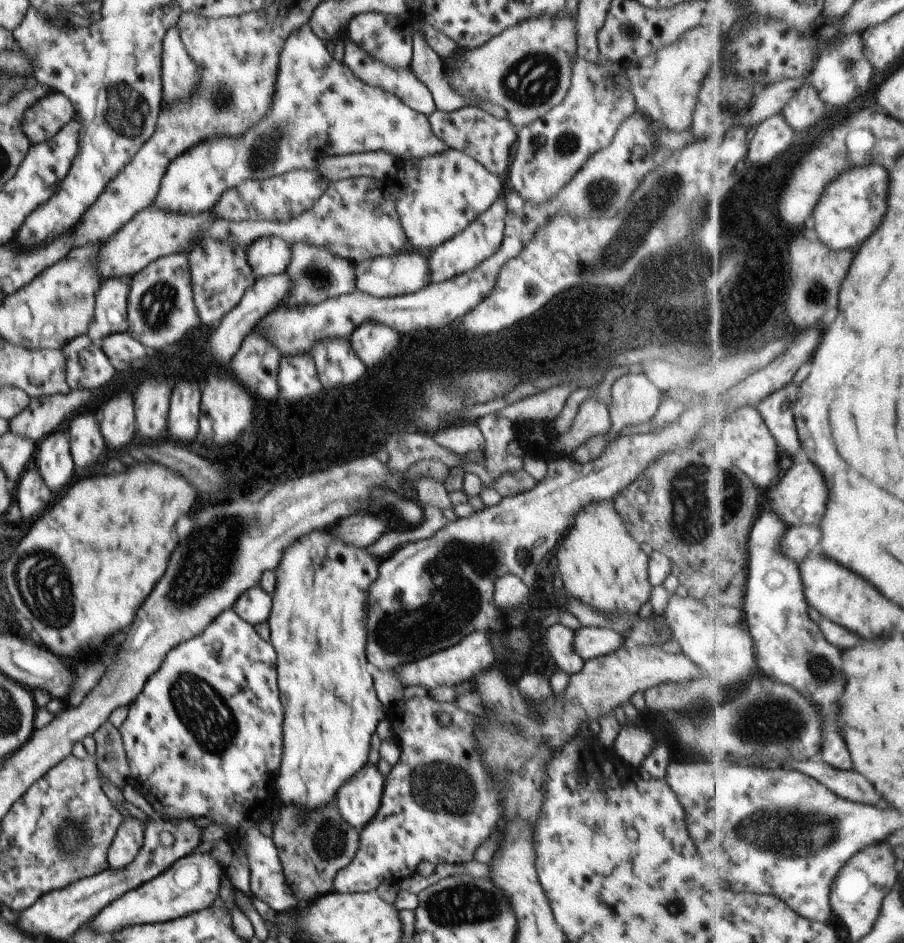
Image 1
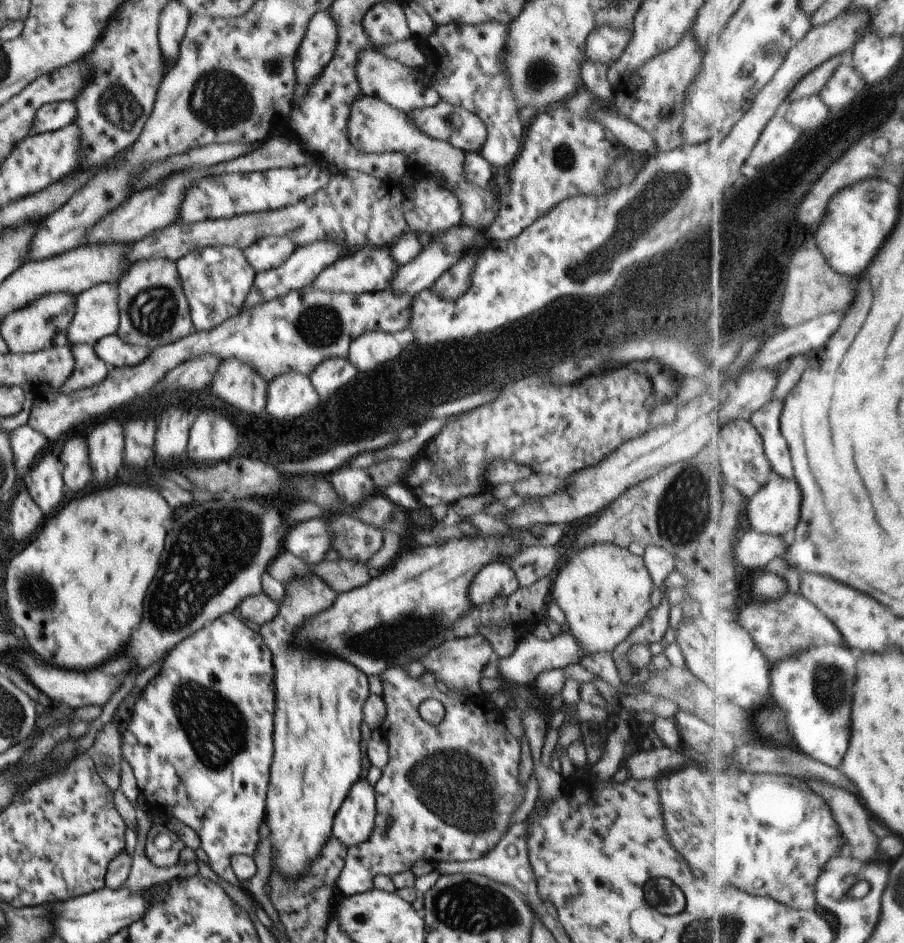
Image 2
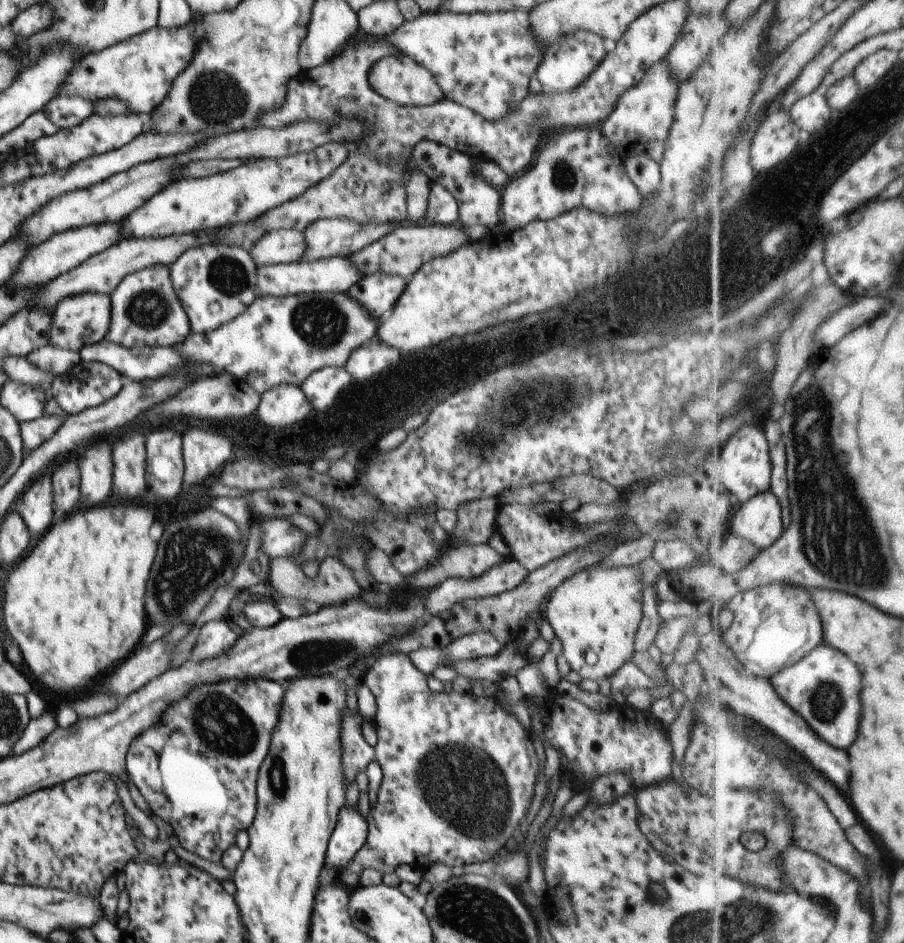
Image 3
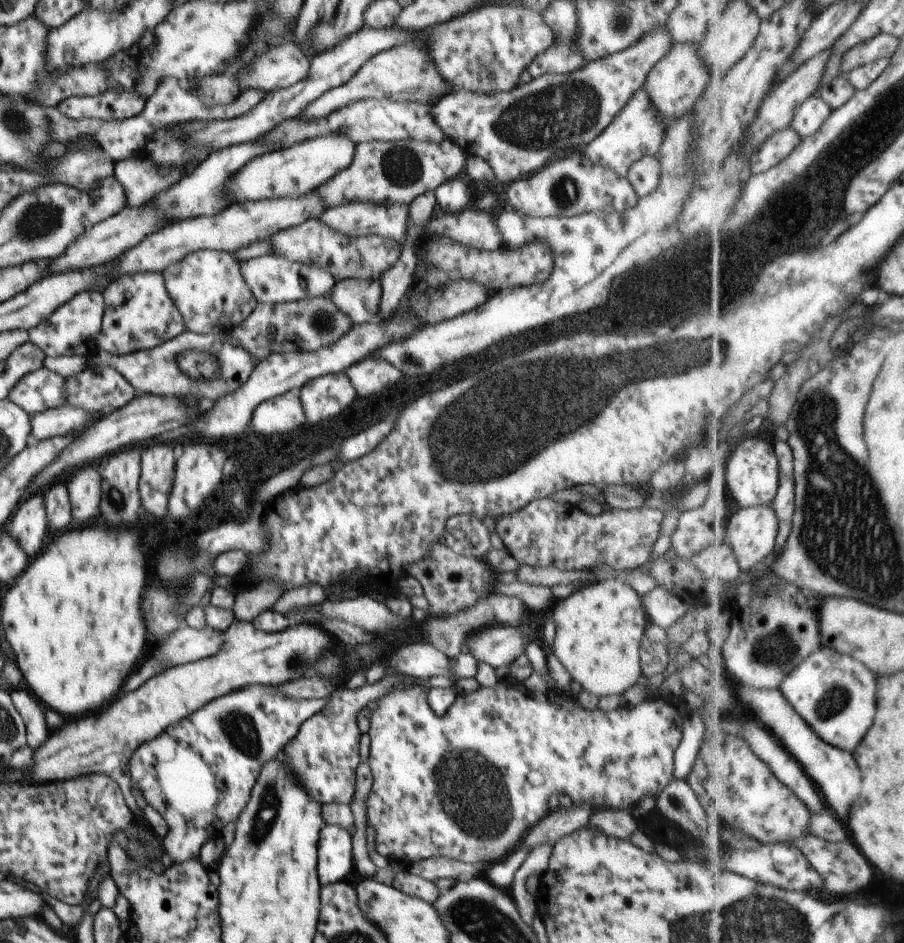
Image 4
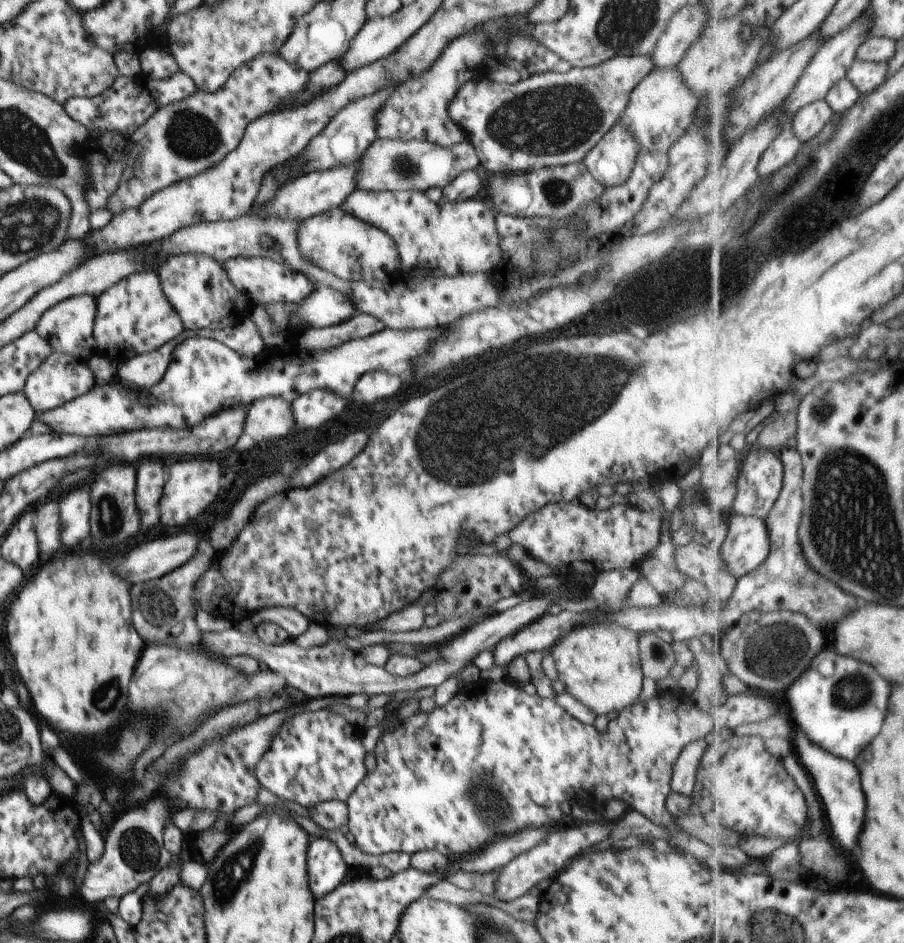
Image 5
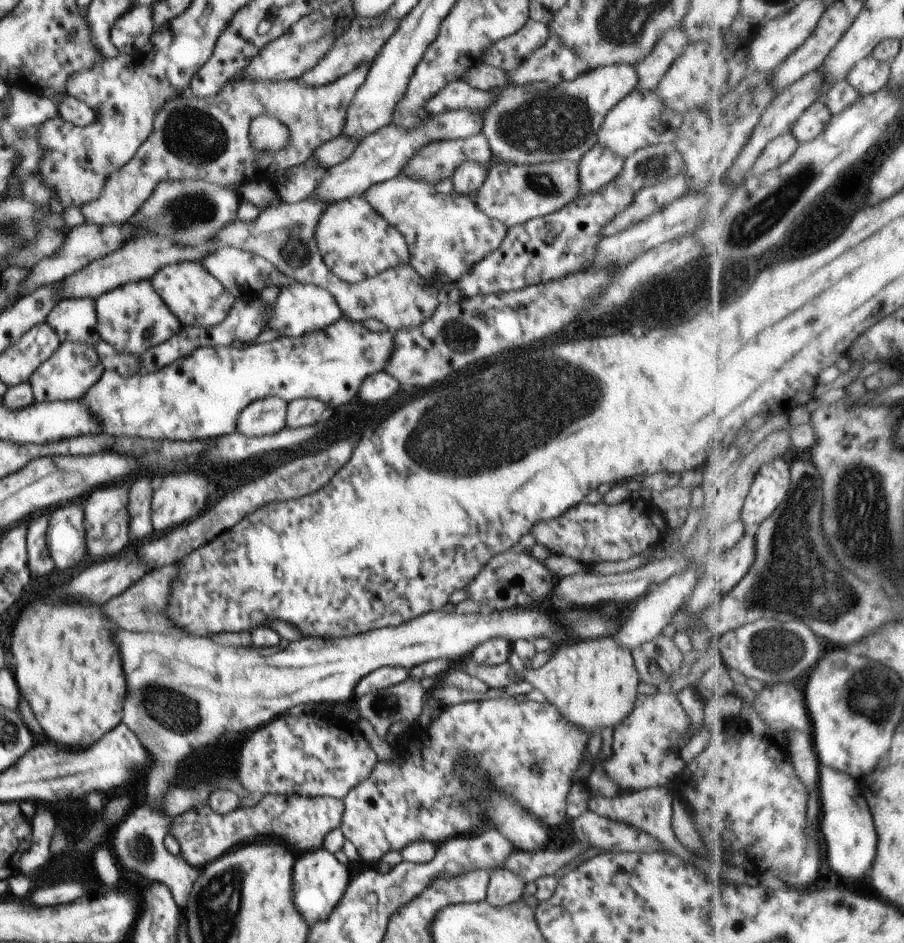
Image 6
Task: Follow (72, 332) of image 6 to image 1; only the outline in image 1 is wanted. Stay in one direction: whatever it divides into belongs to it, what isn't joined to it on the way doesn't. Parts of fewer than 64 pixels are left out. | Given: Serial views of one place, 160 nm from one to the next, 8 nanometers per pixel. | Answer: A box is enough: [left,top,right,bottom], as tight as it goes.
[87,276,131,343]

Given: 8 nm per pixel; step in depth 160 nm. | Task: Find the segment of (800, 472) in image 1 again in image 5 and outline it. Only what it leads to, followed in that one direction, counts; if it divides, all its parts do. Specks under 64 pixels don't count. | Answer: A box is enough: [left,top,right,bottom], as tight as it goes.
[722,513,770,580]

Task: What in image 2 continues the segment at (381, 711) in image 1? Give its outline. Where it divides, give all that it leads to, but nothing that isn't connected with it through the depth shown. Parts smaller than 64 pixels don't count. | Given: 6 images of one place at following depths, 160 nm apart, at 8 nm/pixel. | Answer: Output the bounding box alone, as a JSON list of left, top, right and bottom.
[259,574,369,878]

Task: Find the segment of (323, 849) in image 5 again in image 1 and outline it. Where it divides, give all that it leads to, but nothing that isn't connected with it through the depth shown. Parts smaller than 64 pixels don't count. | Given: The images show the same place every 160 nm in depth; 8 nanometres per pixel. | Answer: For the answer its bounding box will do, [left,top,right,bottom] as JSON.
[335,763,384,828]

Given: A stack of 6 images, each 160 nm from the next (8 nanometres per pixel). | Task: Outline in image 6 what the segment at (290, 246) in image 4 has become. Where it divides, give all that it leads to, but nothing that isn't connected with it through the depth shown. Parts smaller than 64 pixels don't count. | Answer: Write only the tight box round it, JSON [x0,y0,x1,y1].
[314,195,408,284]

